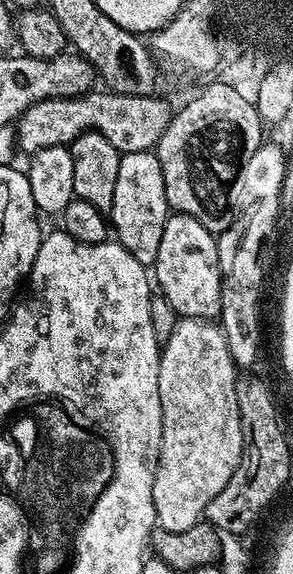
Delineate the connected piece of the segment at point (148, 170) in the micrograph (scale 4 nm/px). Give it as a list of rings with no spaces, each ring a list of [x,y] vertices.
[[[152,150],[121,153],[118,164],[118,180],[114,184],[114,204],[110,211],[110,226],[115,241],[138,260],[145,268],[156,265],[158,244],[162,244],[162,228],[170,207],[166,200],[166,184],[162,180],[162,164]]]

